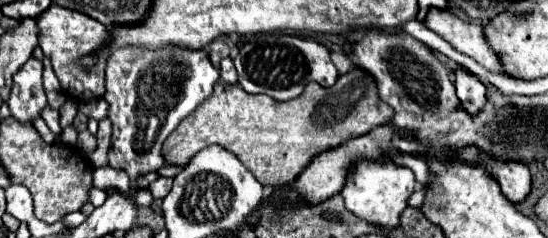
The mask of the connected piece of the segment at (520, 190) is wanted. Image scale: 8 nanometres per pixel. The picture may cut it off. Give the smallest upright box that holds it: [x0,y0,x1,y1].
[487,161,531,203]

